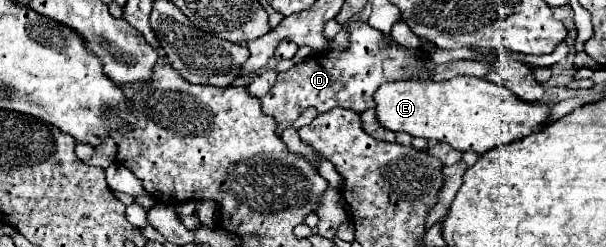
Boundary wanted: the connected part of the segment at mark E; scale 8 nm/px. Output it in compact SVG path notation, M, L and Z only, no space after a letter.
M456 76L445 82L393 82L381 86L373 98L381 126L393 132L409 132L411 136L447 142L459 152L475 154L539 132L549 120L553 106L545 102L525 102L503 86L473 76Z

